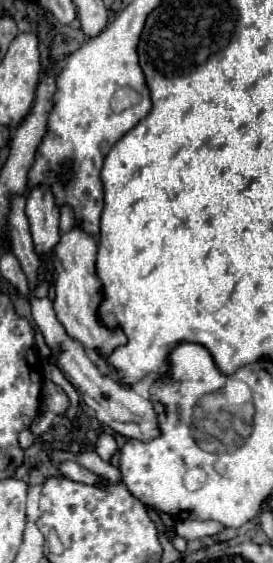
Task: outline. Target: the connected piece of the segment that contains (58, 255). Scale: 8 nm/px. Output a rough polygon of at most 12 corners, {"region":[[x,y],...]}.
{"region":[[62,234],[52,252],[56,316],[72,340],[108,358],[126,344],[98,318],[96,240]]}

